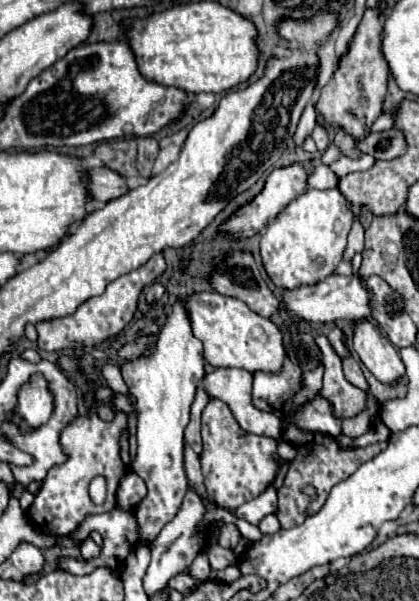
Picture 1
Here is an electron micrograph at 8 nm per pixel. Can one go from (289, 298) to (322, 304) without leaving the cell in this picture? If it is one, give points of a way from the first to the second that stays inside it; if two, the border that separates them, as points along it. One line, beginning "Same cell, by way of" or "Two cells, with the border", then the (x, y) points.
Same cell, by way of (301, 304)

